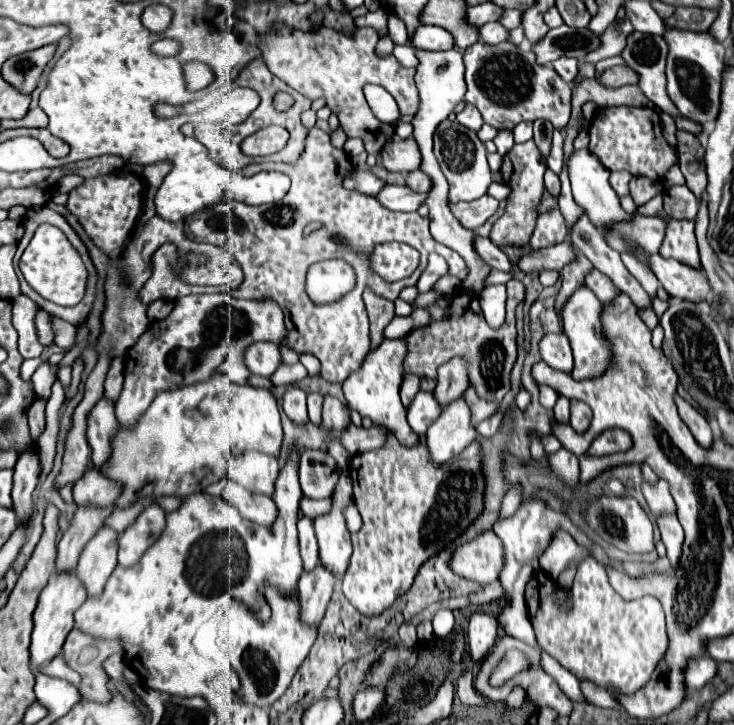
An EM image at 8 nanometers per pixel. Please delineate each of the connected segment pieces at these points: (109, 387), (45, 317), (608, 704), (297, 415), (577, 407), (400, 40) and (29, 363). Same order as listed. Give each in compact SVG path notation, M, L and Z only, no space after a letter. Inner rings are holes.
M111 359L111 367L105 377L105 395L107 399L115 401L123 389L123 359Z
M39 311L37 313L37 333L39 333L39 341L43 345L51 345L53 343L53 329L51 329L51 319L47 311Z
M581 681L581 689L583 689L583 695L591 701L591 703L595 703L597 707L605 707L605 709L615 709L615 707L619 707L619 701L611 695L611 693L607 693L607 691L603 691L603 689L597 689L593 683L589 683L589 681Z
M289 387L285 389L283 393L283 411L287 413L287 417L299 425L307 423L309 417L307 417L307 405L305 405L305 391L299 389L299 387Z
M571 401L571 427L577 433L584 431L591 423L591 409L583 401Z
M389 14L388 30L392 41L398 45L405 45L408 42L408 33L404 22L394 14Z
M25 359L23 363L21 363L21 379L23 381L29 381L31 379L31 375L33 375L33 371L39 367L39 363L41 363L41 359Z

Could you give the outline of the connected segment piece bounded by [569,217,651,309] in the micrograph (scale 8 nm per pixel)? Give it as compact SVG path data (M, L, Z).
M579 217L571 227L569 235L571 243L593 263L593 267L605 273L623 293L627 293L639 309L651 307L651 297L645 293L639 281L625 269L621 255L617 255L615 249L607 245L603 235L593 227L587 217Z

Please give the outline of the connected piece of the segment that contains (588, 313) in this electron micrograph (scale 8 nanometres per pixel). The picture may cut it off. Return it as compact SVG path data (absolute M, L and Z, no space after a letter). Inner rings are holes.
M581 285L581 289L577 289L577 293L573 293L569 297L569 301L565 301L565 309L561 309L561 317L563 317L563 331L569 337L573 357L575 357L575 367L571 371L571 377L575 381L581 381L581 379L597 377L599 373L603 373L605 365L611 357L609 355L611 347L601 333L601 319L599 319L601 317L601 303L595 297L595 293L587 285Z

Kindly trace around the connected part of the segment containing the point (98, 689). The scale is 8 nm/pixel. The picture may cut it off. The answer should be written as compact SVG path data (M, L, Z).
M73 629L63 645L63 659L65 663L81 675L79 683L79 695L81 701L97 701L105 703L109 701L111 693L107 689L107 675L103 669L103 661L111 653L123 653L123 647L119 641L101 641Z

